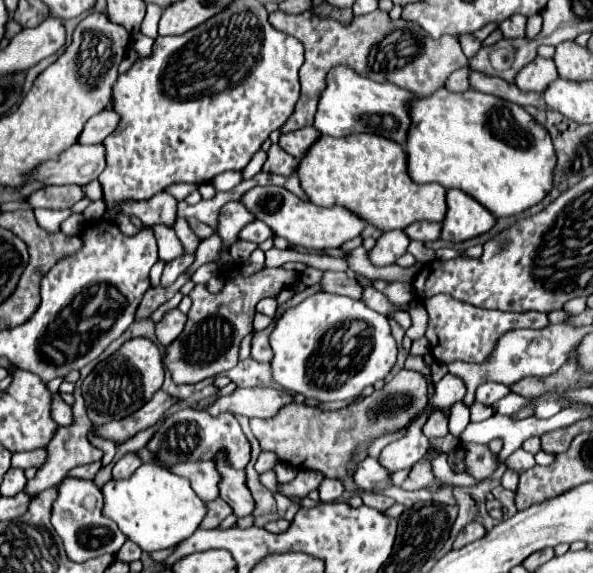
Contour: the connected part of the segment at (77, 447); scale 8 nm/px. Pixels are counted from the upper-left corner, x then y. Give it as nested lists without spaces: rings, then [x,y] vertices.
[[[81,396],[75,398],[71,410],[73,410],[73,424],[69,424],[69,426],[59,426],[59,428],[55,430],[53,440],[51,440],[51,442],[47,444],[47,448],[45,448],[45,450],[47,450],[47,460],[45,460],[43,466],[37,468],[37,474],[35,474],[31,480],[27,480],[27,484],[25,484],[25,488],[23,488],[25,494],[35,496],[37,492],[41,492],[41,490],[45,490],[45,488],[53,488],[53,486],[57,486],[57,484],[69,474],[69,470],[73,470],[75,466],[101,460],[103,452],[97,450],[97,448],[87,440],[87,432],[91,430],[93,424],[91,424],[91,420],[89,420],[87,414],[85,414],[85,402],[83,402]]]

